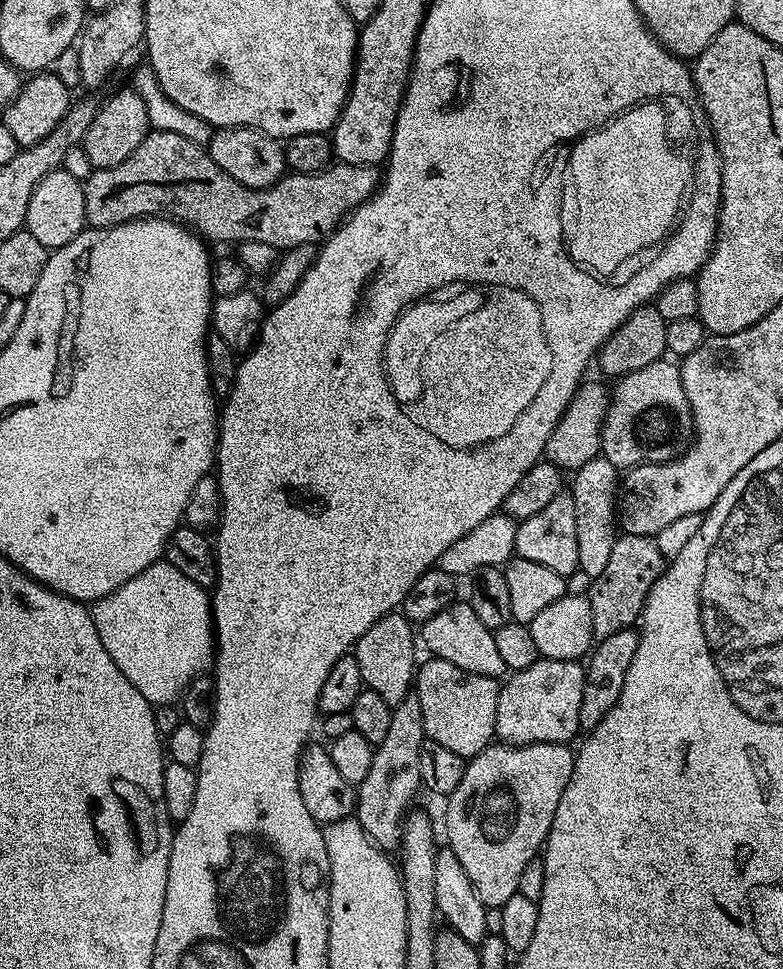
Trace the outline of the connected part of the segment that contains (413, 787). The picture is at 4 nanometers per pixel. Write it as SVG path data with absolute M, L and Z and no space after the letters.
M410 694L401 704L392 708L390 727L386 738L375 745L370 771L356 788L356 811L354 818L366 830L366 834L378 847L396 850L404 833L404 818L413 807L416 791L421 791L418 770L418 750L422 750L426 737L422 722L422 706L415 694Z

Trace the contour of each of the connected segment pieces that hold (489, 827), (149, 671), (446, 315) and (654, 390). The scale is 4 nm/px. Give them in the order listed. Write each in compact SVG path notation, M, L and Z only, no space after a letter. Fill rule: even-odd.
M493 742L486 750L471 757L464 765L462 782L447 797L448 813L444 828L448 831L447 847L458 854L462 870L470 874L478 898L489 910L498 910L511 895L518 893L518 878L526 870L526 862L541 855L544 841L554 822L554 810L562 802L562 790L570 782L576 757L568 744L505 744Z
M157 562L146 566L142 574L130 578L114 594L95 601L91 605L92 621L106 646L106 654L114 658L114 666L130 678L130 683L146 702L153 706L179 701L185 688L194 677L201 675L204 668L214 660L214 629L212 627L212 601L209 593L198 582L190 582L186 574L174 570L166 562Z
M475 286L465 287L457 296L449 300L436 300L440 298L425 298L409 304L395 320L391 321L388 329L388 341L384 347L384 373L388 376L388 384L392 387L392 393L400 401L400 409L406 413L412 421L419 426L423 432L434 434L436 440L440 440L447 448L459 448L470 450L475 446L489 445L494 438L505 436L514 426L514 422L526 410L529 403L529 393L520 392L521 376L524 380L536 380L537 385L548 383L550 370L552 369L552 351L546 342L546 334L542 330L540 311L536 302L526 294L522 294L513 288L477 288ZM468 324L484 324L484 328L468 328Z
M668 358L655 360L650 366L642 366L642 370L634 370L634 374L619 377L611 385L600 451L616 469L665 464L687 452L693 439L692 411L682 386L679 363Z

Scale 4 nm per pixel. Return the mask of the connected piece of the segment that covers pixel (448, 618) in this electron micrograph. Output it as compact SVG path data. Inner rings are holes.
M454 602L450 606L446 606L446 610L438 610L438 614L434 614L434 618L419 625L419 643L423 647L425 644L432 651L429 653L435 659L454 662L454 666L458 666L458 670L466 670L470 674L503 677L506 669L492 637L493 629L482 626L482 621L478 619L478 614L474 614L471 603L460 603Z

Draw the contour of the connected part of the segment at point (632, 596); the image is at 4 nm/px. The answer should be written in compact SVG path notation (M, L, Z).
M617 535L614 550L610 550L610 559L606 561L602 574L591 577L589 584L592 585L586 589L592 615L592 635L596 640L610 638L610 634L618 634L639 621L648 592L665 567L666 558L662 550L658 550L653 537Z

